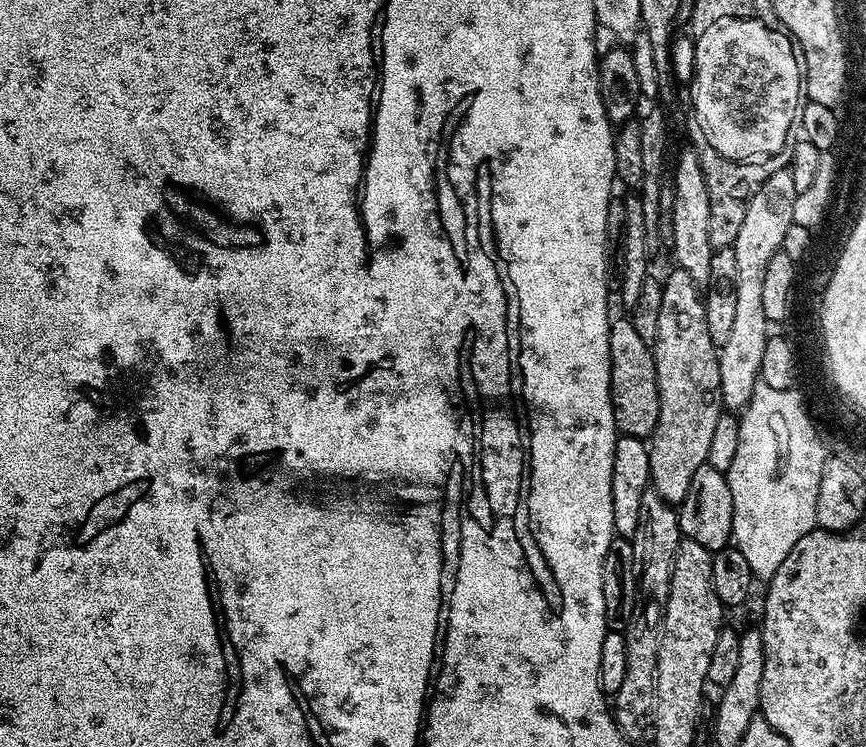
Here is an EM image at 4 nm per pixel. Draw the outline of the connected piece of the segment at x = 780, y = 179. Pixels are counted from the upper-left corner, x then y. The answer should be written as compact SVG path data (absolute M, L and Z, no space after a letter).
M791 167L778 170L762 182L762 186L750 198L750 206L746 206L746 219L742 221L742 230L738 230L738 238L732 244L734 259L738 265L738 298L731 305L734 310L734 322L730 326L719 349L720 357L720 399L723 407L728 410L743 410L750 402L754 394L754 386L761 383L760 367L762 366L762 354L766 351L768 341L766 310L762 310L762 278L766 274L766 265L770 258L784 247L786 230L790 230L794 218L794 202L797 192L794 190L794 174Z

